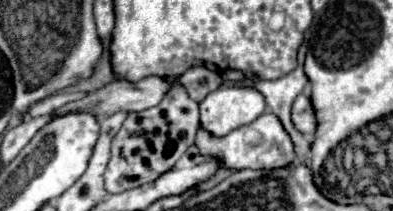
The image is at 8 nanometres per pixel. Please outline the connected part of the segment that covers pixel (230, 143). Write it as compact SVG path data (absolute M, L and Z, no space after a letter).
M265 112L263 116L259 116L259 120L237 128L235 132L223 136L223 138L215 138L215 136L207 136L207 132L203 132L199 128L197 132L197 140L195 146L203 152L203 154L211 154L215 158L219 158L223 162L225 168L265 168L265 170L273 170L279 166L287 166L295 154L293 154L293 144L287 136L287 132L283 132L283 126L279 124L279 120L275 120L275 116L271 116L269 112Z

